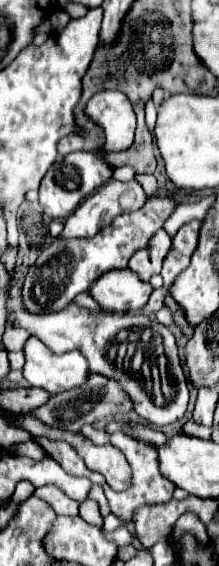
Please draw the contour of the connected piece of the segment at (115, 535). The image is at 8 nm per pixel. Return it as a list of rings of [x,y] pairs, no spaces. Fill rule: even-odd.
[[[121,527],[121,529],[113,531],[113,533],[105,533],[105,535],[109,535],[113,541],[117,541],[121,547],[123,547],[123,545],[131,545],[131,543],[137,539],[137,533],[131,533],[131,531],[125,529],[125,527]]]

